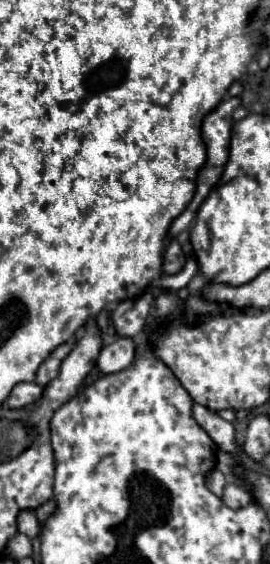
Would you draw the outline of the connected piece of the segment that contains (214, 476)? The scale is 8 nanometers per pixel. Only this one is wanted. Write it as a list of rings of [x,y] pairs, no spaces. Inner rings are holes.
[[[218,469],[210,471],[208,477],[206,477],[206,485],[208,485],[208,489],[210,489],[216,497],[222,497],[222,491],[224,491],[226,483],[228,483],[226,475],[224,475],[222,471],[218,471]]]

